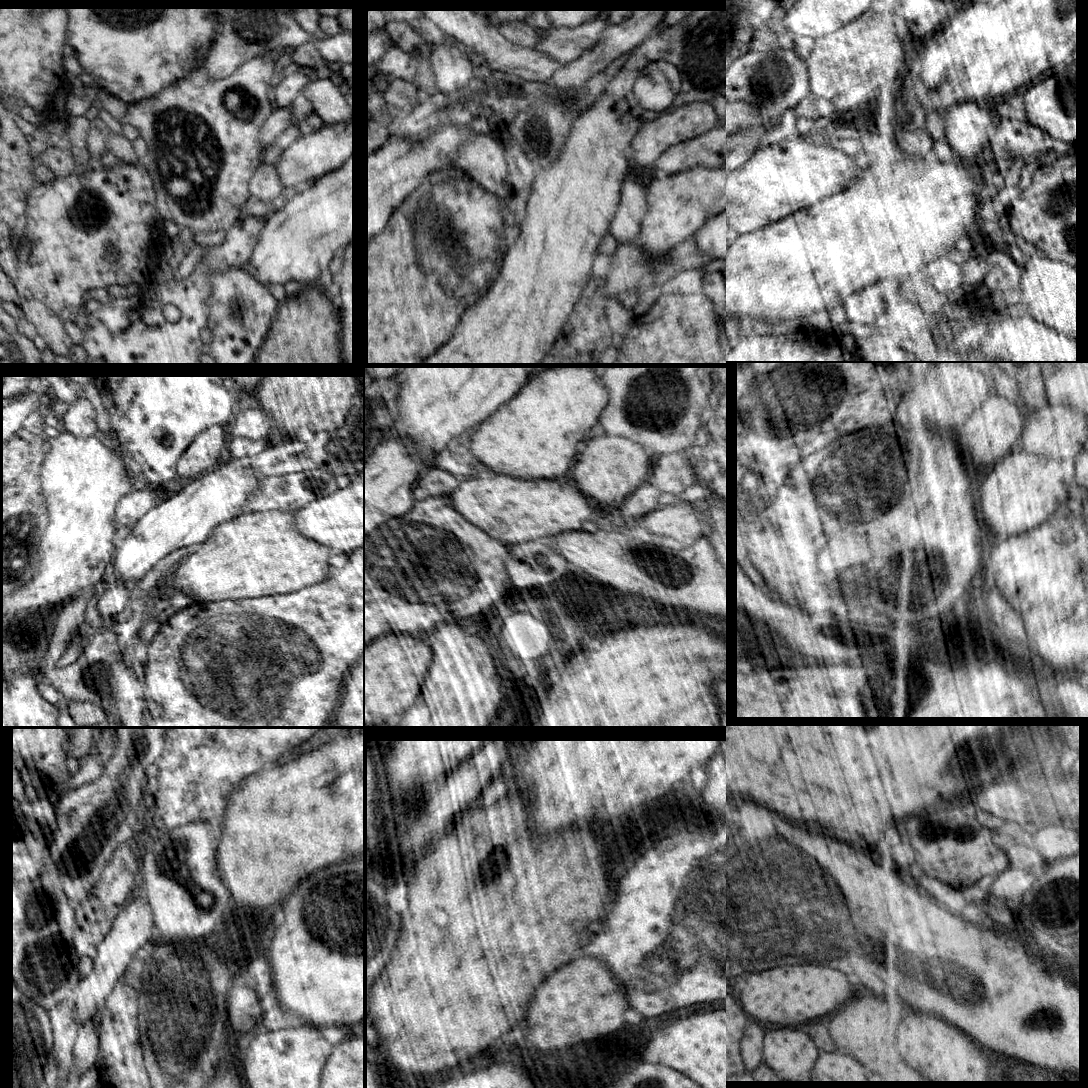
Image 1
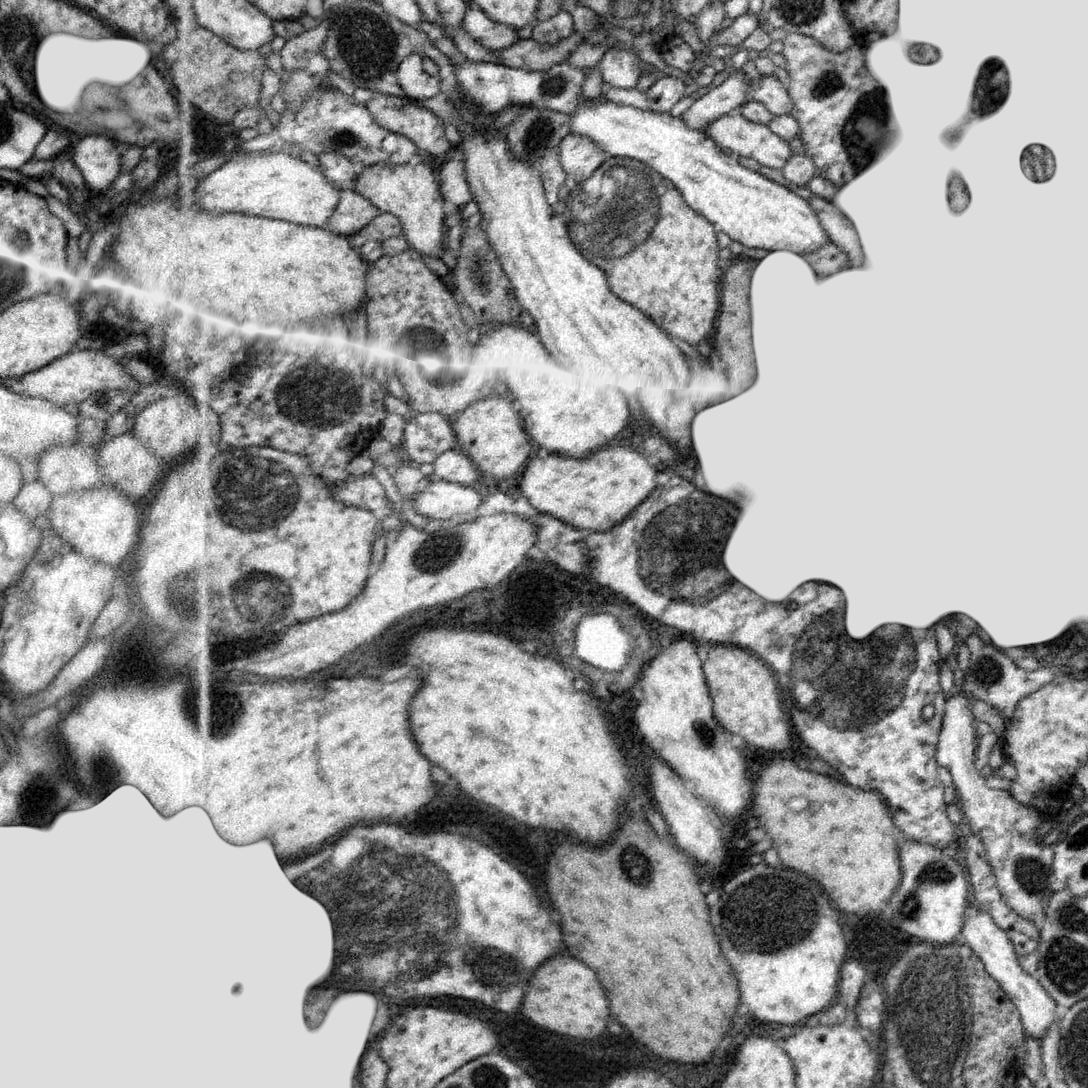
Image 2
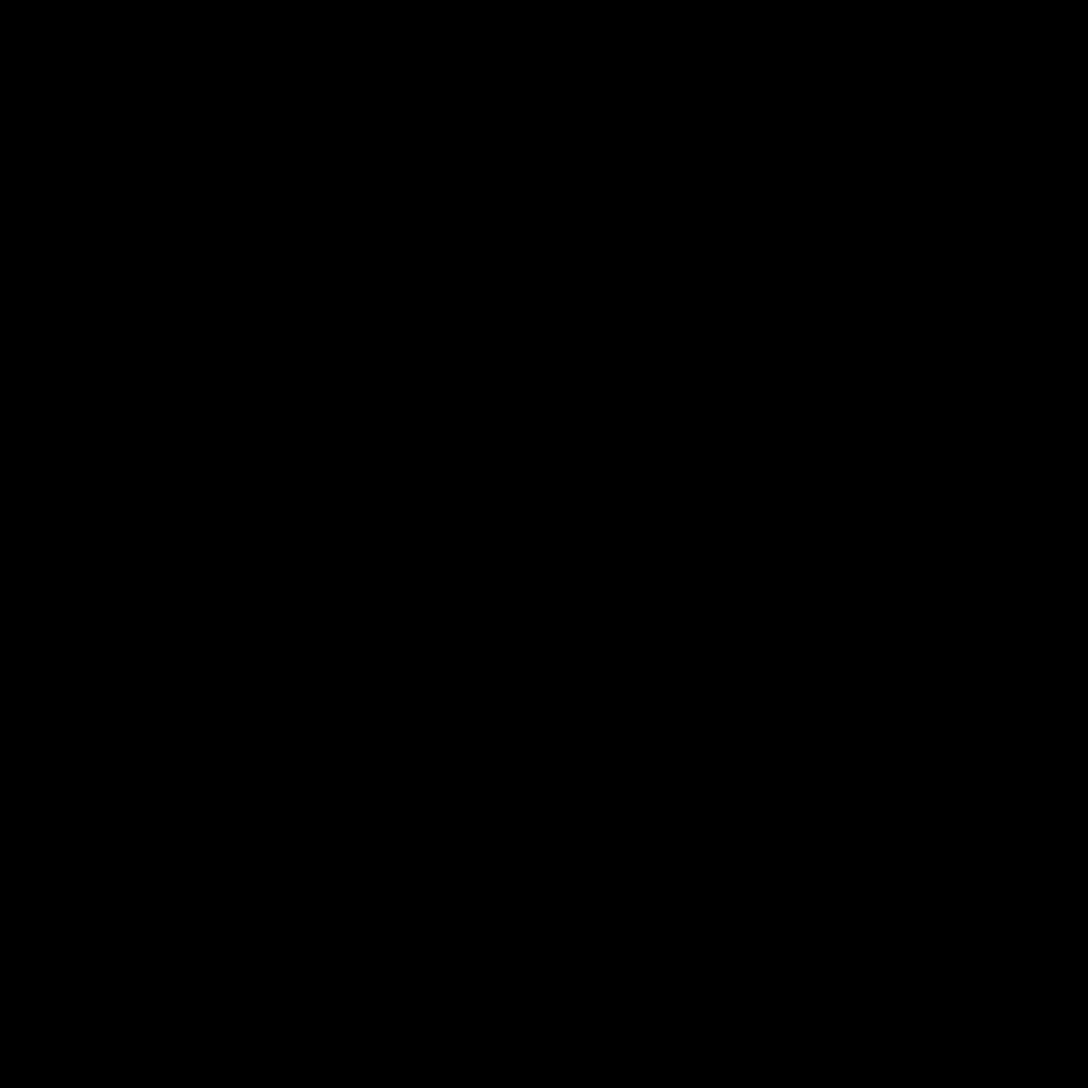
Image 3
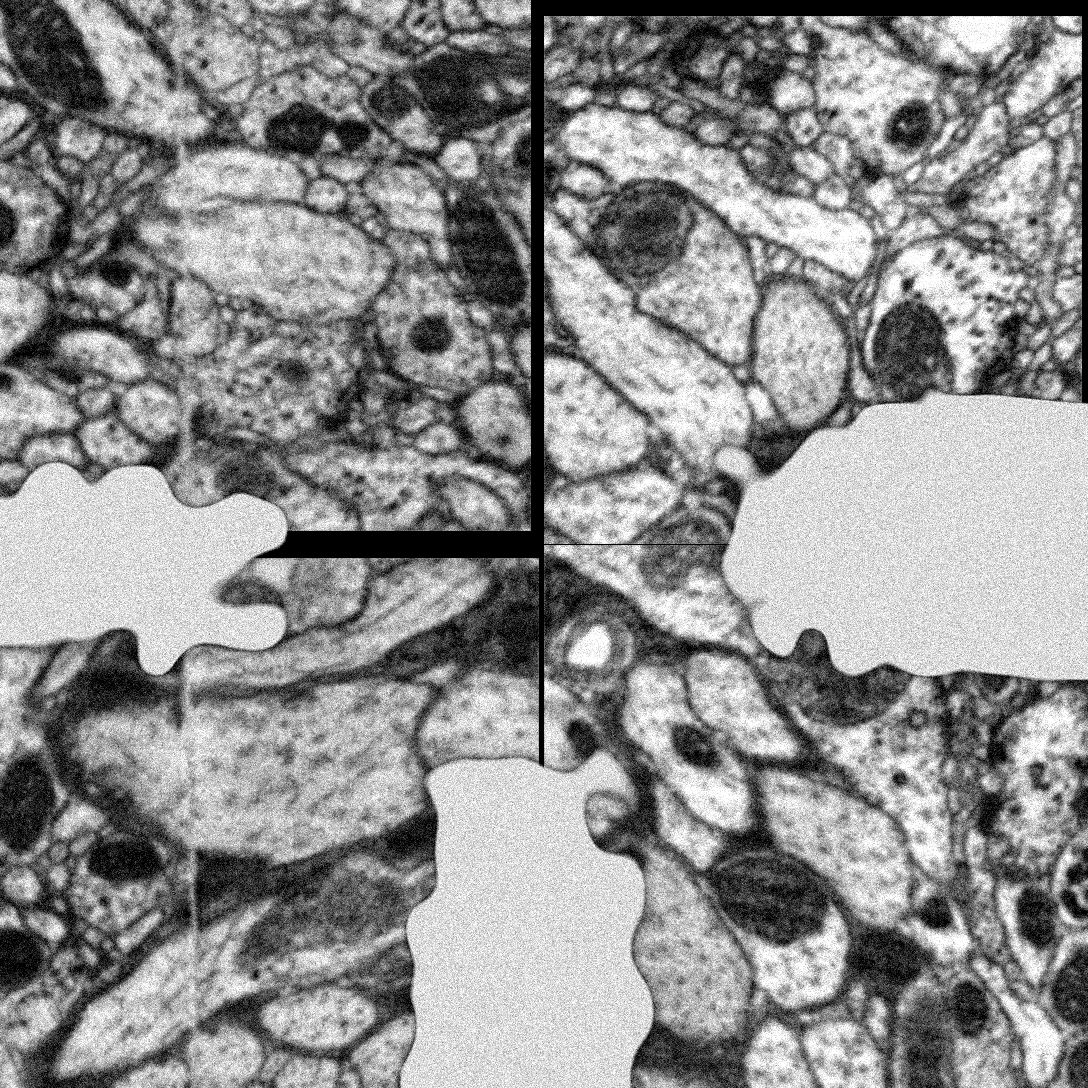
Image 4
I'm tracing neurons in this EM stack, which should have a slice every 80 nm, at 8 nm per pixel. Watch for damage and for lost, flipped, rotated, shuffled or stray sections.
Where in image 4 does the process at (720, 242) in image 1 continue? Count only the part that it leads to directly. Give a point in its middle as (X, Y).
(329, 196)

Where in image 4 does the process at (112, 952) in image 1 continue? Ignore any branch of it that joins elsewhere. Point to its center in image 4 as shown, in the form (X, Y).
(1043, 1044)

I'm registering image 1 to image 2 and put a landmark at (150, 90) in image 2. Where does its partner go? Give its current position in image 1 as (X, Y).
(922, 66)

